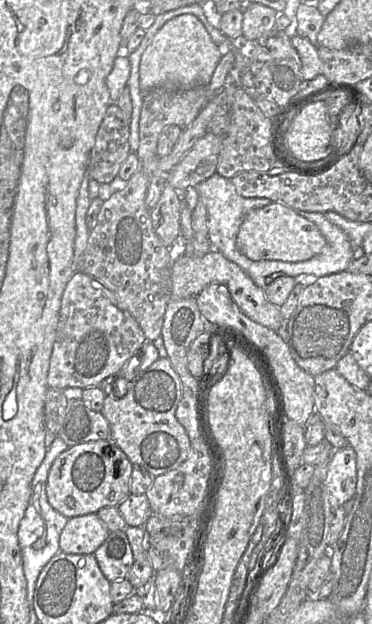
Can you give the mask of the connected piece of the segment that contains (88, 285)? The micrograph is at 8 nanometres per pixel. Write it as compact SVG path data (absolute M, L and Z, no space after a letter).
M77 270L68 281L61 299L48 369L48 387L84 389L98 386L105 378L118 376L146 340L138 322L116 305L113 294L93 277Z

